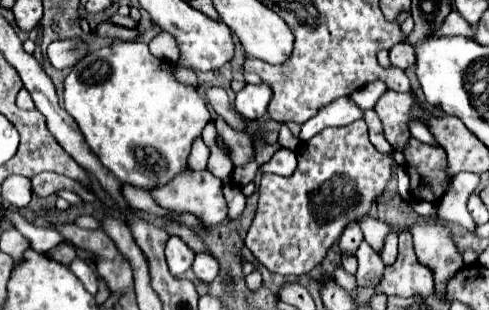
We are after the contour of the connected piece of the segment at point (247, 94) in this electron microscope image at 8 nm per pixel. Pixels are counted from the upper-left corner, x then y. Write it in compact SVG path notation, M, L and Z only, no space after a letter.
M246 84L238 94L236 94L236 110L243 117L248 117L250 120L258 120L264 116L268 100L270 100L272 92L268 88L268 84Z

